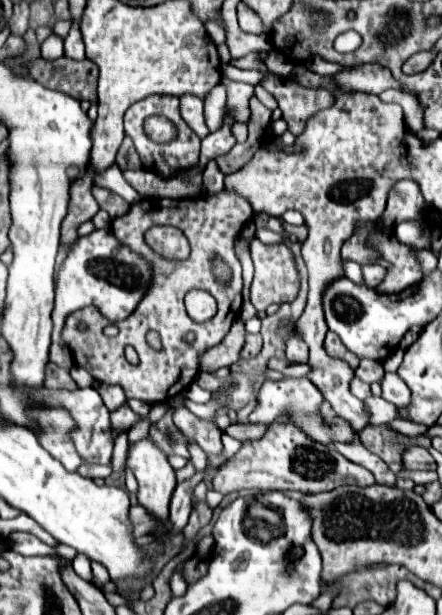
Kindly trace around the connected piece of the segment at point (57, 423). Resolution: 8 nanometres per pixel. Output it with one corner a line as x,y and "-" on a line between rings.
36,410
36,420
42,426
42,434
38,436
40,444
58,460
68,472
74,472
82,460
76,454
68,430
72,430
74,422
66,410

